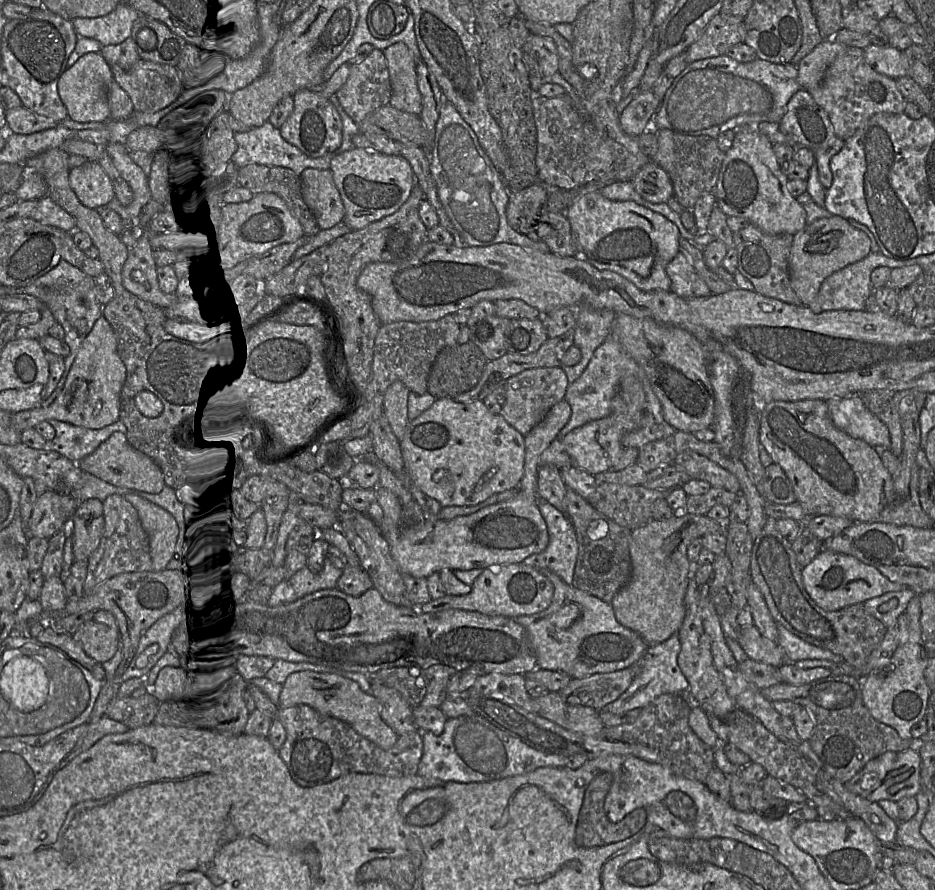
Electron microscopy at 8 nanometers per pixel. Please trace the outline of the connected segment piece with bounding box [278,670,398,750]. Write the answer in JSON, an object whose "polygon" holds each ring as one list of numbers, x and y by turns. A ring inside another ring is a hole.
{"polygon":[[310,670,291,673,282,684,278,707,305,704,324,716,337,718,383,750,391,749,398,740,396,732,382,719,380,703,371,692,363,691,357,682,341,675]]}

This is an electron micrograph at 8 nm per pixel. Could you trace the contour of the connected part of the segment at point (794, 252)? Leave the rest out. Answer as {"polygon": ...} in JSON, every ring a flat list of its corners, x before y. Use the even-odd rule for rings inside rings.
{"polygon":[[831,215,806,225,794,235,789,255,789,274,792,289,803,306,816,297,822,282,834,272,858,262,871,253,867,235,853,227,849,220]]}

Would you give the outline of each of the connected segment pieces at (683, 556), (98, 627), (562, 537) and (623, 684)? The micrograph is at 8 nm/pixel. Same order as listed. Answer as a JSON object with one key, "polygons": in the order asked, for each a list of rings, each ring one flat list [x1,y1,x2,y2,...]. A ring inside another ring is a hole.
{"polygons":[[[678,512,668,520,650,520,631,532,629,544,631,578,612,599,617,621,638,633,648,644,656,645,678,633,685,618,684,598,693,564,687,557,688,545,706,534,726,534,727,520,717,521,706,515]],[[94,619,83,623,72,637,89,657,101,664,111,659,120,645,119,631]],[[538,501,549,535,547,547,522,561,537,570,554,572,566,584,572,585,578,555,578,543,573,523,563,512,544,501]],[[630,666,615,672,571,679,558,693,567,704,592,707,600,711,623,694,634,678]]]}

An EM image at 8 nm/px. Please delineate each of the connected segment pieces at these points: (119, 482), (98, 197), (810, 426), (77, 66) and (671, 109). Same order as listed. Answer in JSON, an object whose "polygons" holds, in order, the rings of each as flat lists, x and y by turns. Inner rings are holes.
{"polygons":[[[114,432,92,454,80,460,77,465,83,472,116,487,150,494,158,494,165,487,161,468,146,454,130,445,126,435,121,432]],[[87,160,81,166,70,169,69,184,79,201,91,209,105,206,114,198,112,182,97,161]],[[824,400,773,401,760,412,759,441,790,480,796,501,809,517,840,516,853,522,879,522,878,517,893,489,893,475,882,464,874,448,861,439,853,438,837,428]],[[99,52,82,55,59,77,57,90,67,109,68,117,77,122,103,122,110,120,108,104,108,87,113,80,109,64]],[[727,55,697,60,689,63,676,77,661,101,653,119,654,130,669,129,691,137,709,136,714,139,726,130,739,127,757,127,761,122,780,123,787,112,792,96,801,89,797,82,798,67,795,64,775,64,759,58,751,62,739,62]]]}

